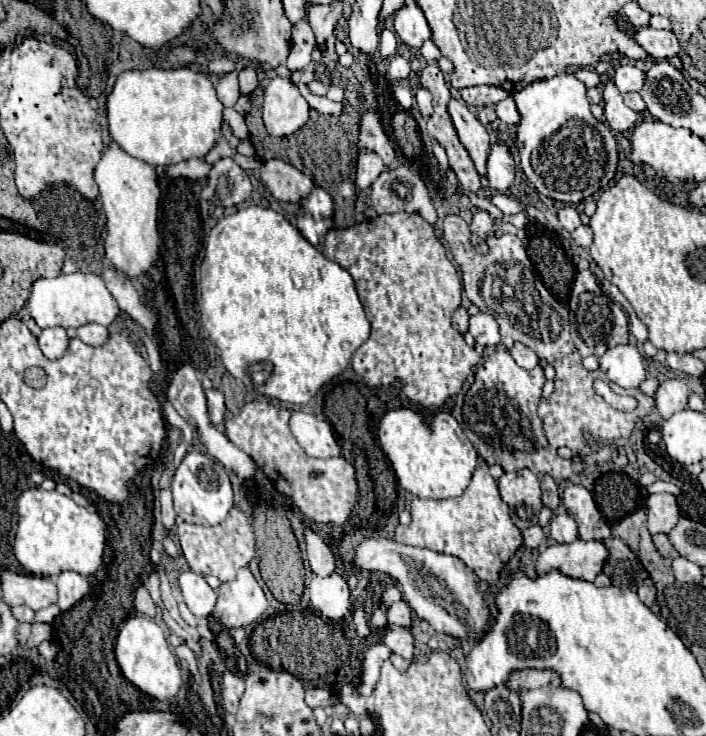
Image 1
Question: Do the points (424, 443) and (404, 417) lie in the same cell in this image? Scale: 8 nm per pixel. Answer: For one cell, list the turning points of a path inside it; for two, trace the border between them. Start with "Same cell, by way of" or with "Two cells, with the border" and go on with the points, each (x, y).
Same cell, by way of (408, 433)

